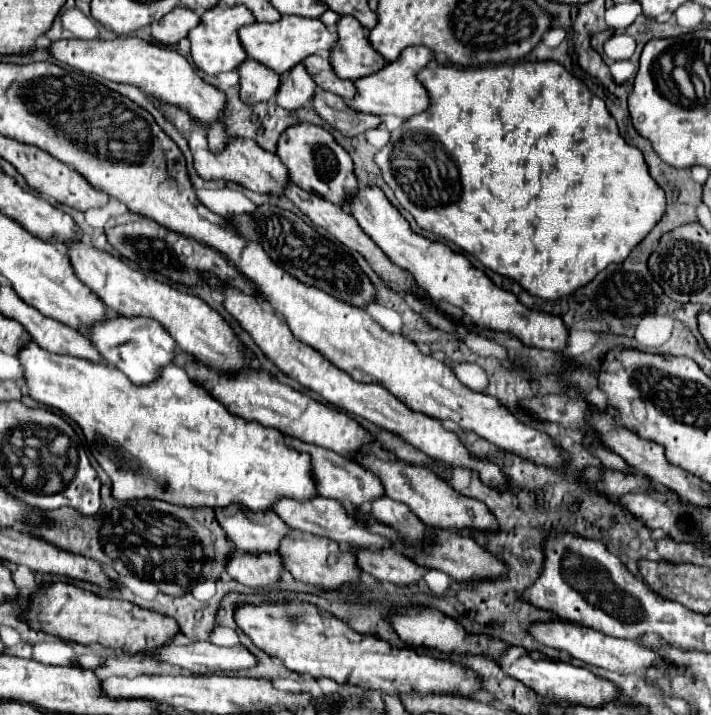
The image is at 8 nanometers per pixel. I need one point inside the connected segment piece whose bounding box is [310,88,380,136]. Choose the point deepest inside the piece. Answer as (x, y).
(329, 107)

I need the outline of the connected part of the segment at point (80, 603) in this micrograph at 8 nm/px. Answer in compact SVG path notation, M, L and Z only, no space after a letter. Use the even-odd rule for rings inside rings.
M64 582L42 586L40 592L34 596L34 606L26 614L26 620L34 630L58 636L60 640L72 640L78 644L96 642L124 654L150 652L152 648L158 648L158 644L172 644L176 634L180 634L178 622L170 616L140 608L126 600L102 598Z

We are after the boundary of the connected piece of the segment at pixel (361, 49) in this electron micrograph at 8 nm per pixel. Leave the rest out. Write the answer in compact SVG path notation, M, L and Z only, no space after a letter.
M340 16L336 22L338 42L332 48L330 64L340 78L362 78L378 72L384 66L384 58L372 50L366 40L364 28L352 16Z

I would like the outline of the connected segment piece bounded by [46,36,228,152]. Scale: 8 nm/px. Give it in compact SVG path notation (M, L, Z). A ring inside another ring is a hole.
M118 36L114 40L98 40L98 38L96 40L80 40L80 38L56 40L56 42L50 42L46 50L58 62L64 62L76 70L82 70L86 74L96 74L112 82L126 82L126 84L138 86L140 90L146 90L150 96L158 100L186 108L190 116L210 126L208 142L210 142L212 152L218 152L224 148L228 134L226 134L226 126L220 114L224 110L226 96L222 90L204 82L196 74L196 70L192 70L190 62L184 56L180 56L176 50L146 42L136 36Z

